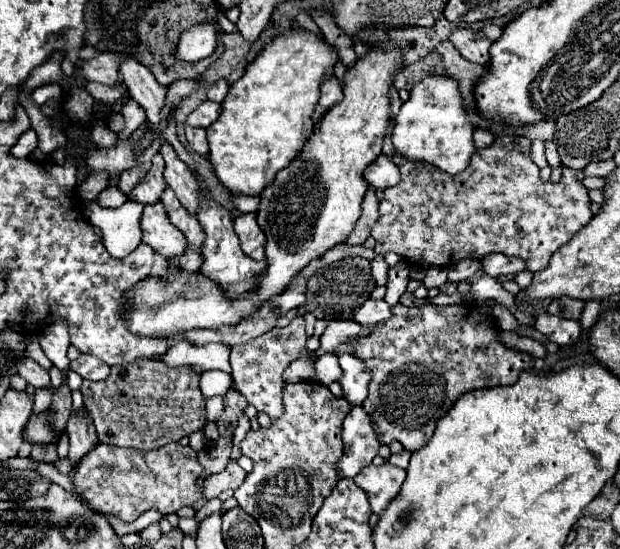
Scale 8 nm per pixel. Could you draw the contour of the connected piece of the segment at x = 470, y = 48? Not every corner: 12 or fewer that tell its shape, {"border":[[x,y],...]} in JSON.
{"border":[[472,28],[452,30],[448,40],[462,58],[488,64],[492,42]]}

